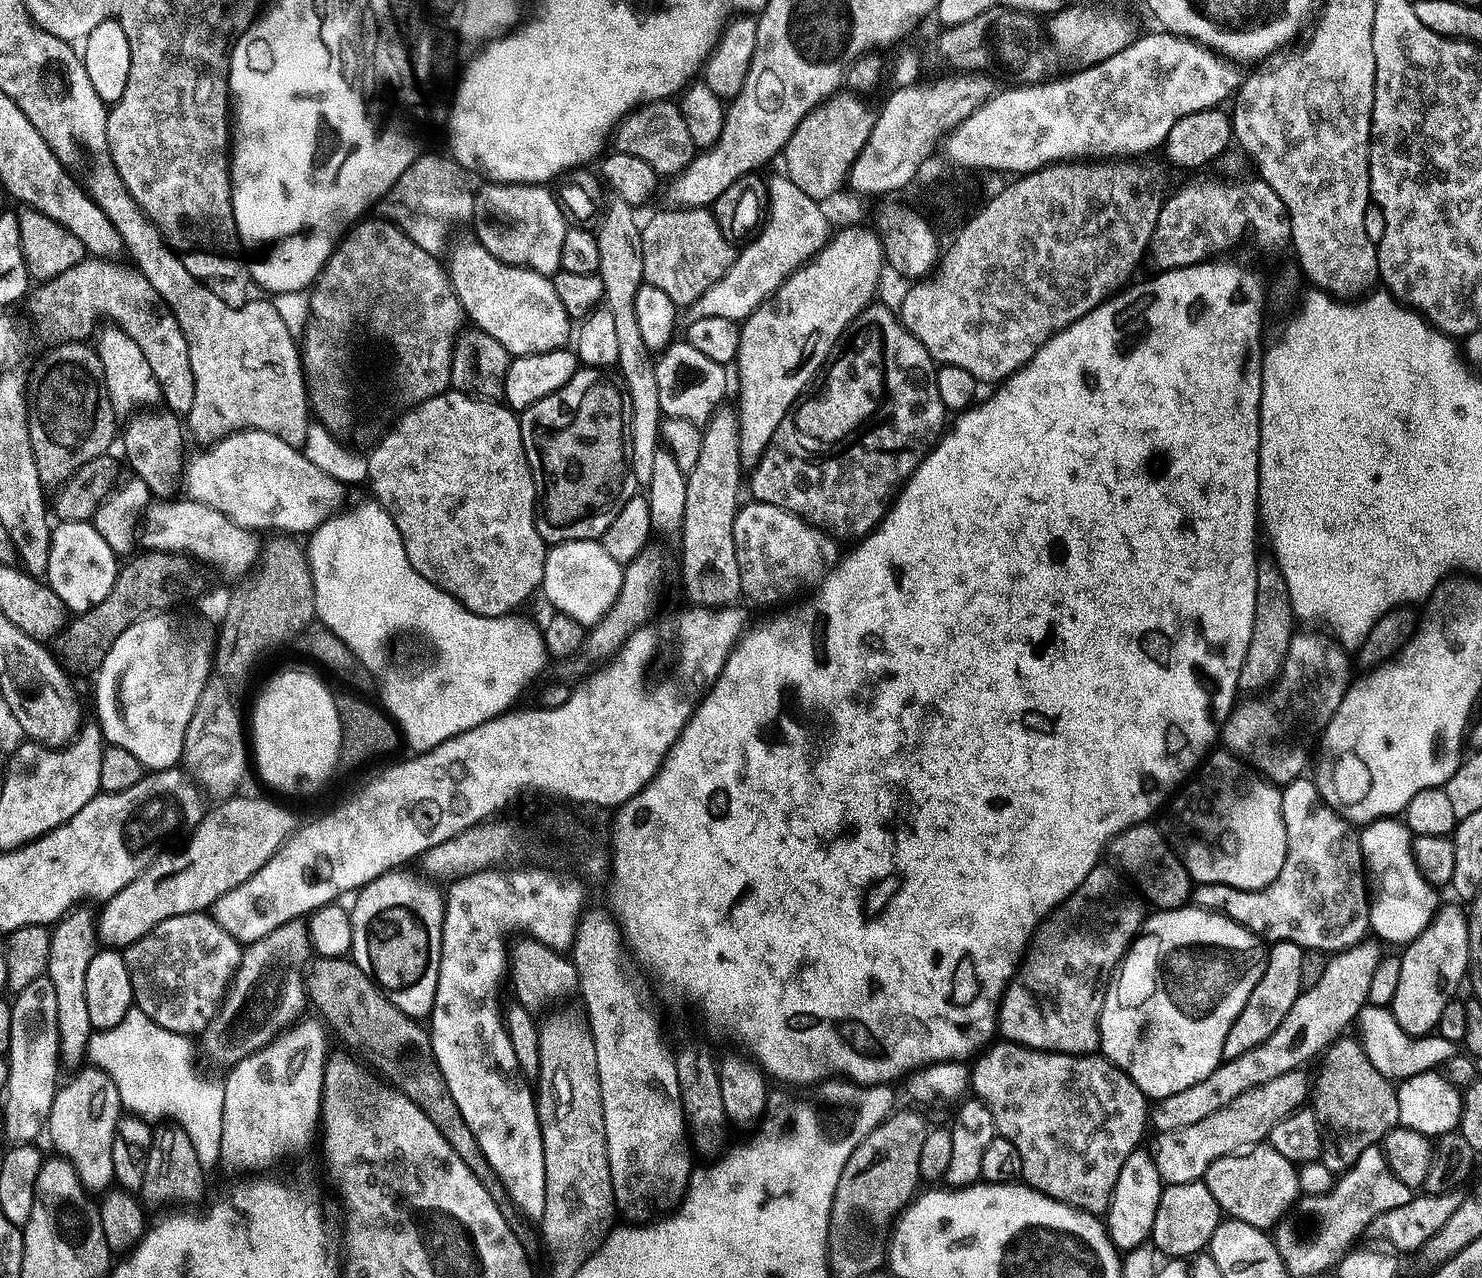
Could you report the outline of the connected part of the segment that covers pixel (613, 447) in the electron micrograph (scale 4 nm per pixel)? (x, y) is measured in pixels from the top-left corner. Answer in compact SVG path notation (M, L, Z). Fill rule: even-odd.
M584 371L578 373L572 381L567 381L566 392L572 396L565 400L543 400L534 409L535 415L544 416L550 427L560 428L544 444L544 476L548 479L548 493L542 496L540 533L552 546L570 544L575 540L599 541L614 526L618 518L616 512L622 514L620 504L628 504L620 500L620 496L624 496L620 488L630 482L630 456L622 450L626 440L626 400L619 387L611 388L606 381L599 380L595 371Z

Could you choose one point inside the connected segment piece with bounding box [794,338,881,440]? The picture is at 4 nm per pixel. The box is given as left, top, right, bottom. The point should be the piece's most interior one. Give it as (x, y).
(841, 408)

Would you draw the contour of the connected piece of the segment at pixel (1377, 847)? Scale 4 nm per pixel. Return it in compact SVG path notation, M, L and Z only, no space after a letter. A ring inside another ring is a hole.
M1393 818L1369 825L1363 831L1365 838L1360 844L1369 856L1368 876L1372 879L1372 896L1376 899L1372 908L1380 919L1380 923L1374 926L1375 931L1376 928L1380 932L1385 931L1385 938L1392 944L1410 946L1433 925L1441 904L1436 897L1437 889L1428 883L1416 864L1412 853L1413 833L1400 823L1399 819Z

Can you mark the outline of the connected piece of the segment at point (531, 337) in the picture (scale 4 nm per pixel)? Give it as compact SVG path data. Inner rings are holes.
M472 242L453 254L450 279L467 319L472 319L479 331L502 342L509 356L554 352L560 350L560 342L570 342L564 334L574 332L574 324L566 324L569 314L549 277L527 266L498 262L480 243Z

